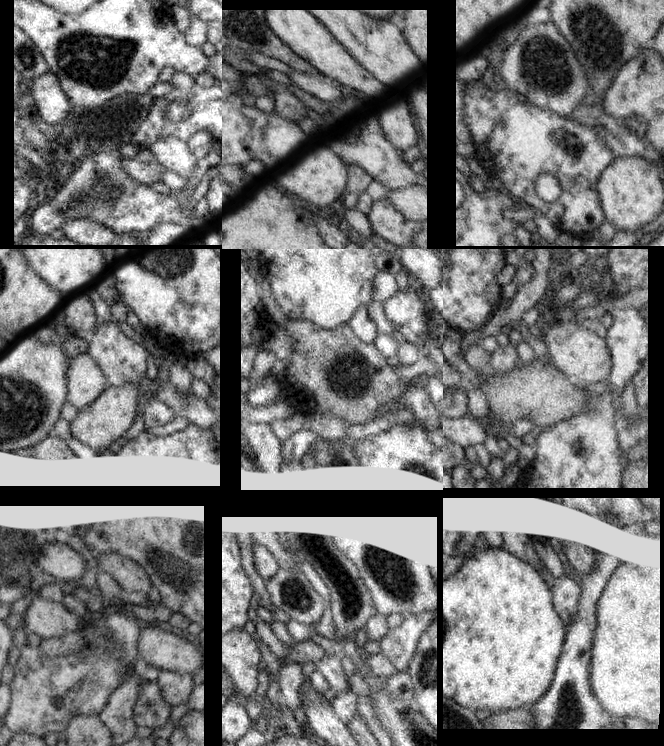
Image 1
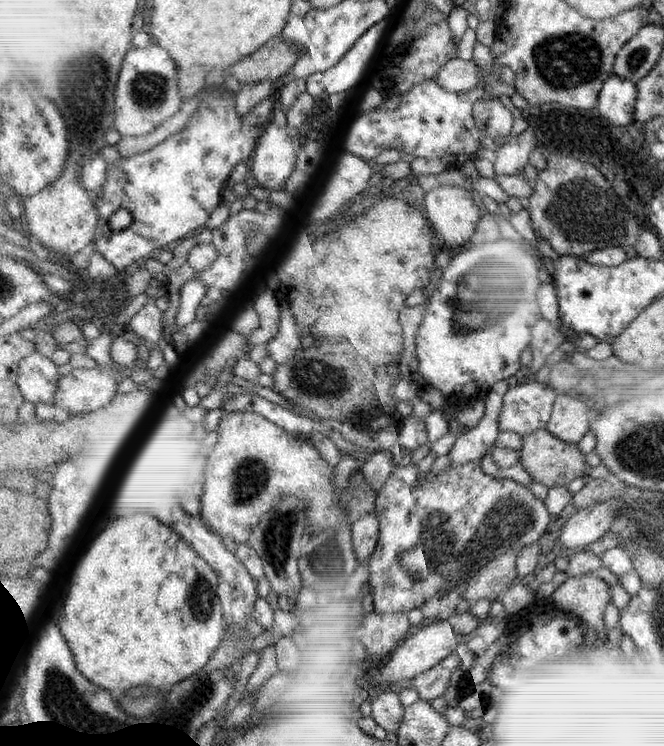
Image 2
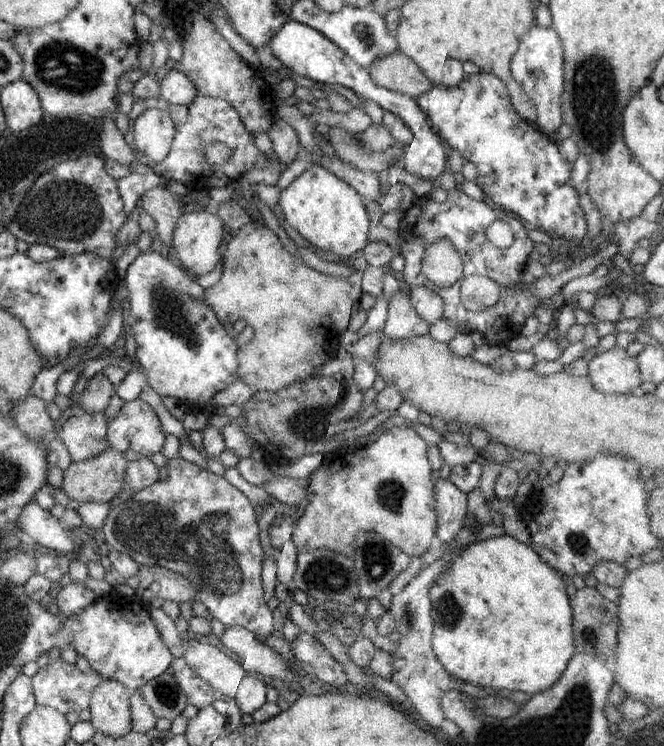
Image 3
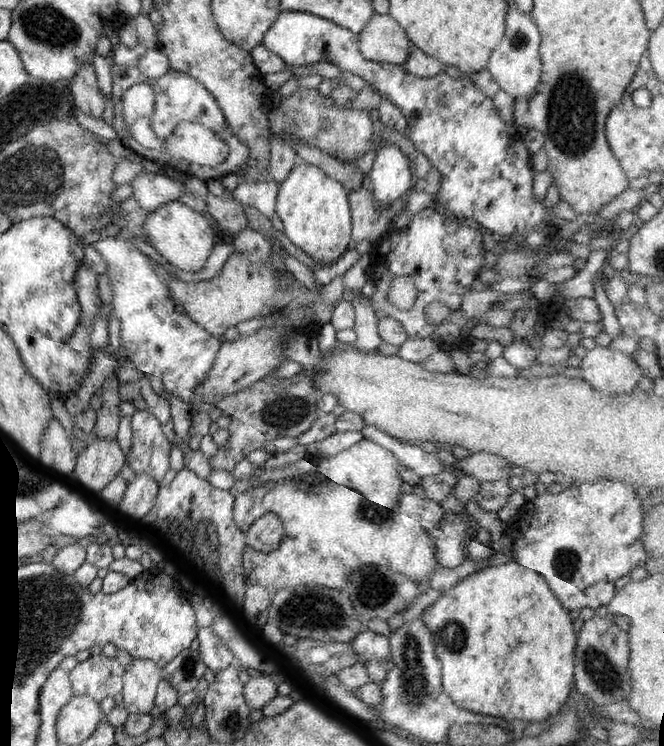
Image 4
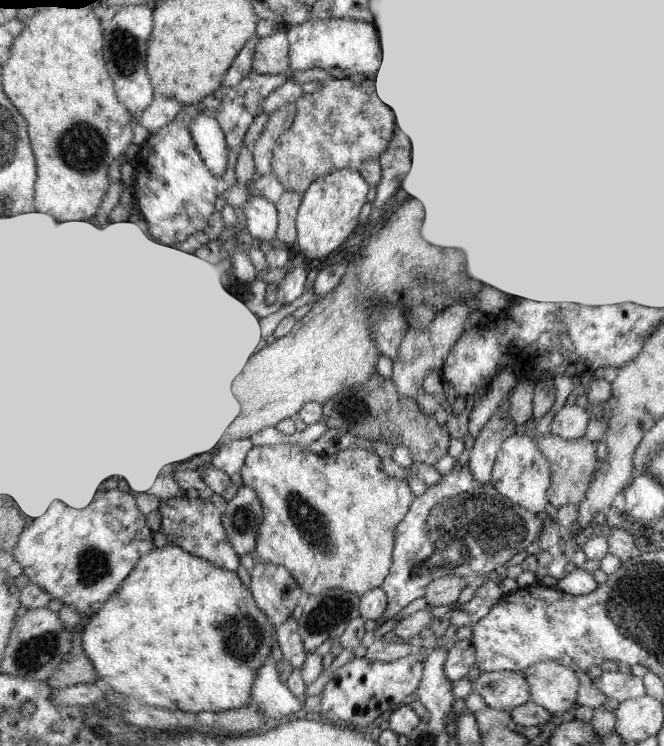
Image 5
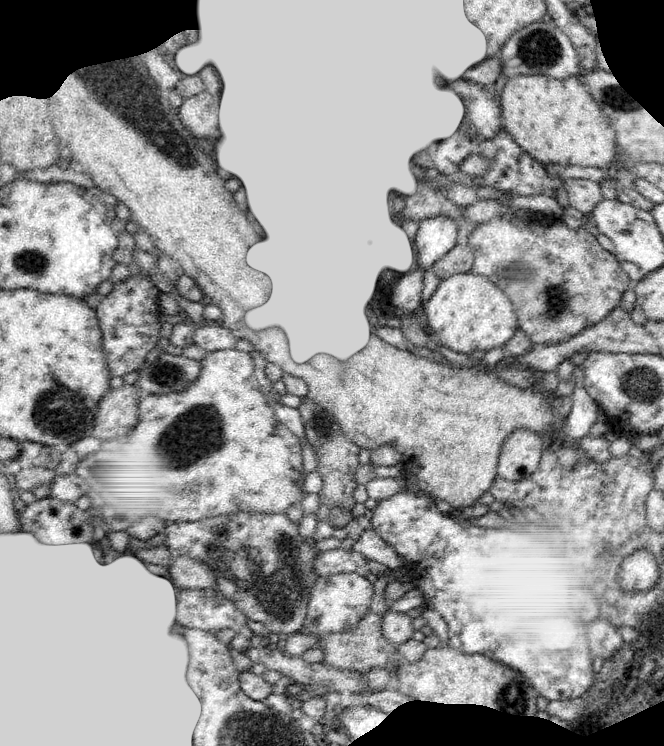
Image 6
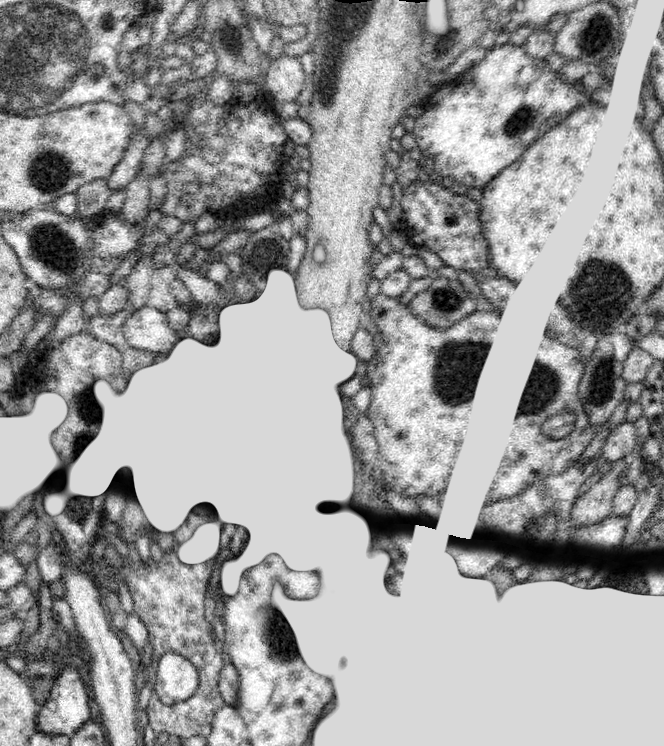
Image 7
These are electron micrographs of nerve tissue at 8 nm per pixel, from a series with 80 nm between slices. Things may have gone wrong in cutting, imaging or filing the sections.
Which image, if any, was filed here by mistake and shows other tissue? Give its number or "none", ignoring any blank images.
none

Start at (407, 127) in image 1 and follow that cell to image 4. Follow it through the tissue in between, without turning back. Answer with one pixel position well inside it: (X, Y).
(390, 176)

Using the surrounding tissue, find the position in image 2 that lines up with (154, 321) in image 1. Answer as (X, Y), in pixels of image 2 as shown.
(496, 371)

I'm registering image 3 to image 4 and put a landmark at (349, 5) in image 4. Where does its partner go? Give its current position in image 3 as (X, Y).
(356, 28)

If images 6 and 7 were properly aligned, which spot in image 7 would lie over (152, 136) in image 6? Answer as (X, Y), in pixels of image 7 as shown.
(338, 81)

